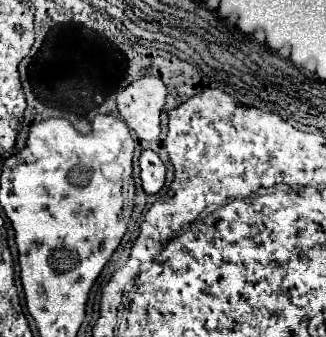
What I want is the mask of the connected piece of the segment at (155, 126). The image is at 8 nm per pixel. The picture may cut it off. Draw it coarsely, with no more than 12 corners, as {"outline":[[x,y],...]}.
{"outline":[[156,76],[118,92],[118,112],[140,140],[160,136],[166,86]]}

